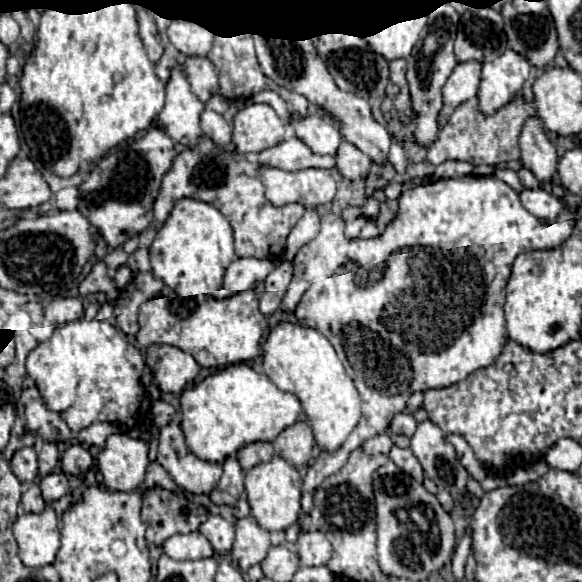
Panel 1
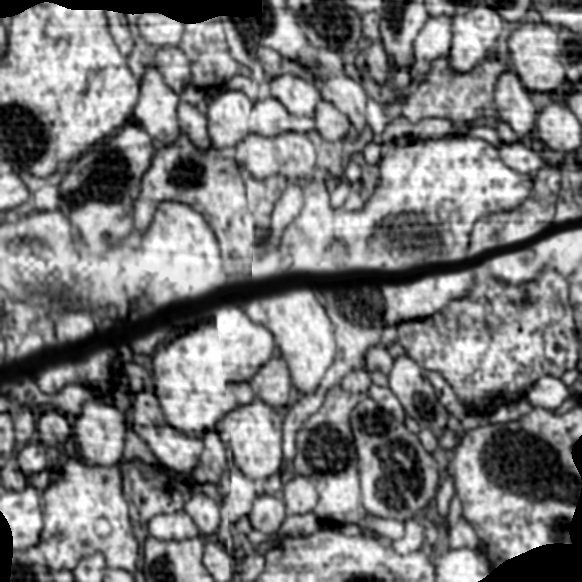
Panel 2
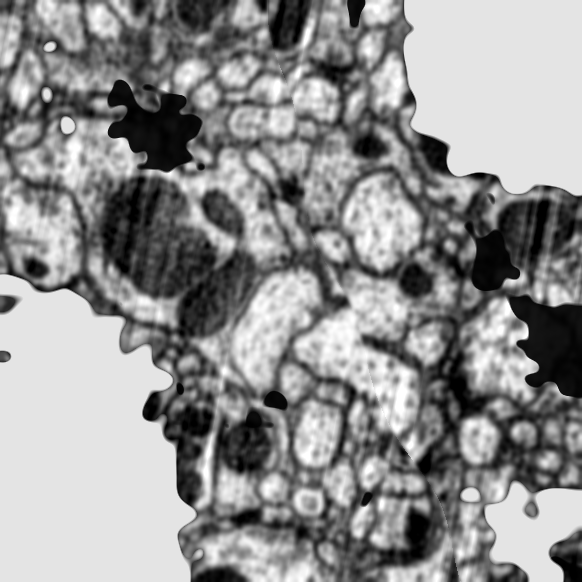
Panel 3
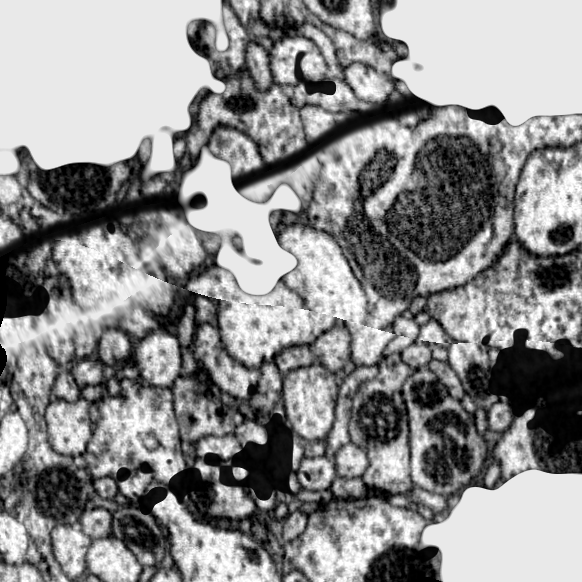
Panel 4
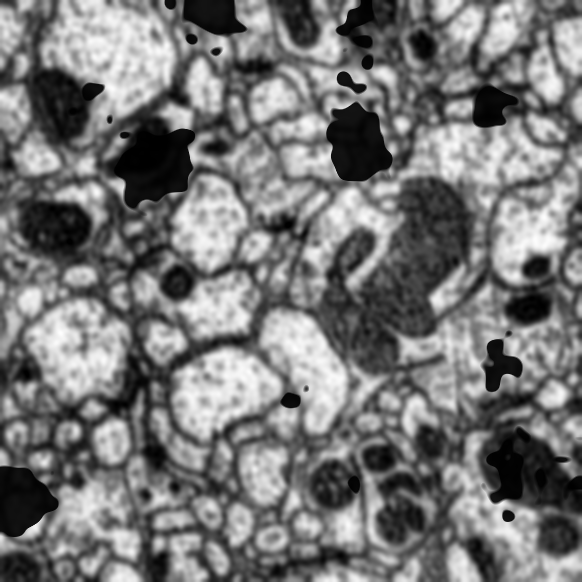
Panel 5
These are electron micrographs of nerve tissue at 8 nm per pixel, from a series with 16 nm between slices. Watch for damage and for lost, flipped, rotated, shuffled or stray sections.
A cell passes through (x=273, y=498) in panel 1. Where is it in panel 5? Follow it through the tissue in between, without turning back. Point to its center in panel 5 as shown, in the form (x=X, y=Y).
(x=263, y=466)

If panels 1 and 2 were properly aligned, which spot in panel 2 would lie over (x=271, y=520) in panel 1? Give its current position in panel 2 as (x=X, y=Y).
(x=254, y=468)

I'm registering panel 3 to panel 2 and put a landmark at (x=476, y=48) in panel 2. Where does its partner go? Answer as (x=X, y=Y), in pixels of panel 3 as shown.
(x=59, y=29)

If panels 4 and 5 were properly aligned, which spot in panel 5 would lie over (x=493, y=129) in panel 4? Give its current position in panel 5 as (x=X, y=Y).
(x=465, y=171)

